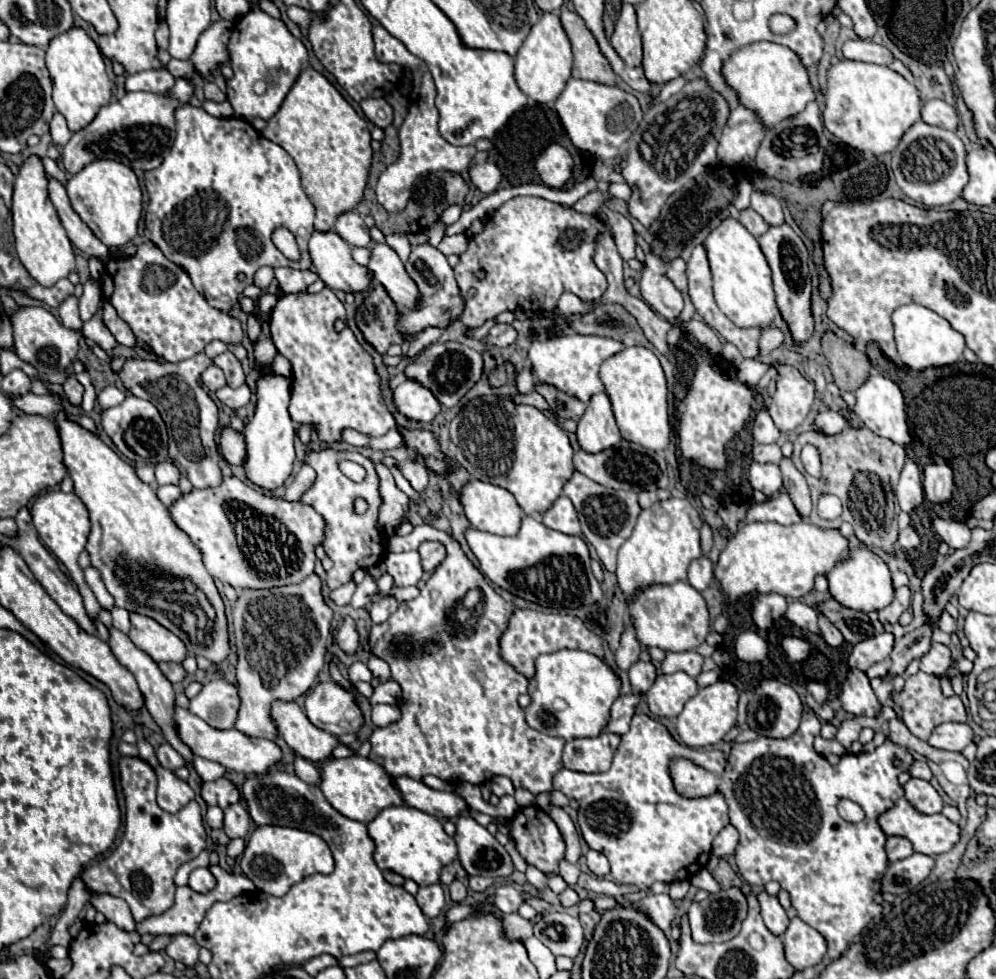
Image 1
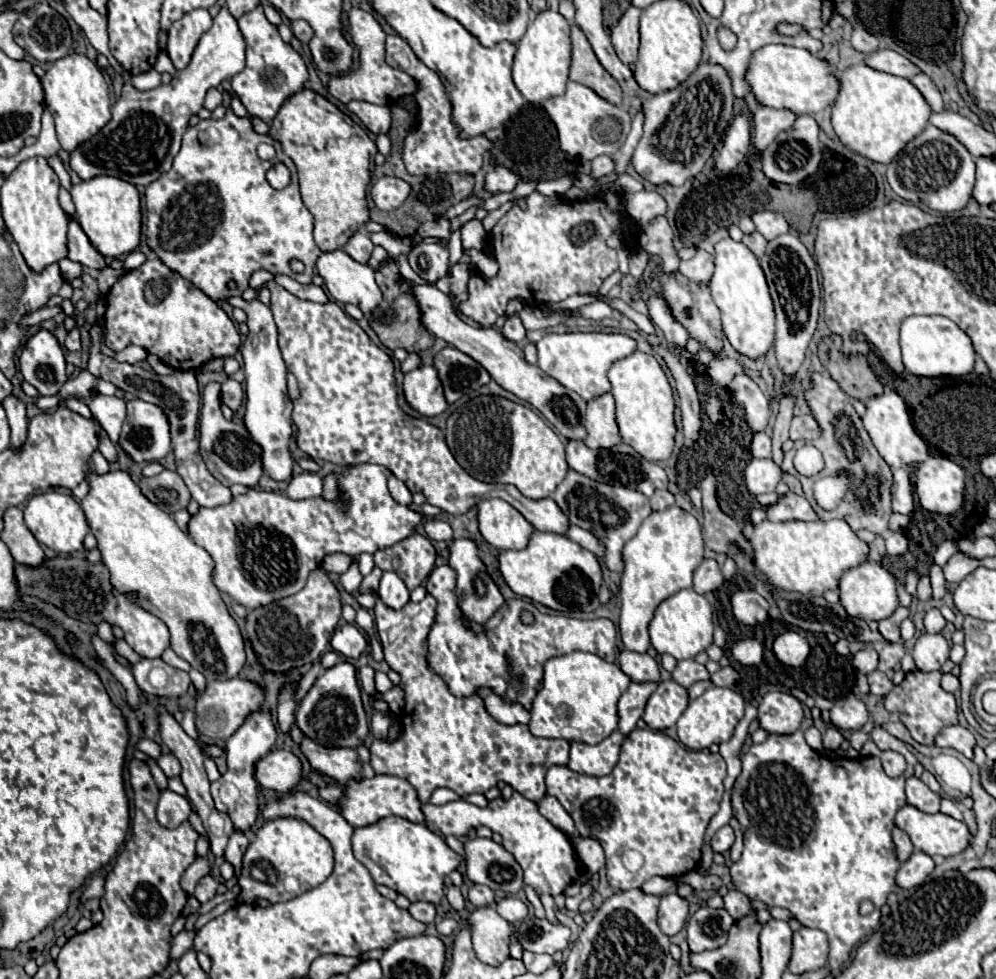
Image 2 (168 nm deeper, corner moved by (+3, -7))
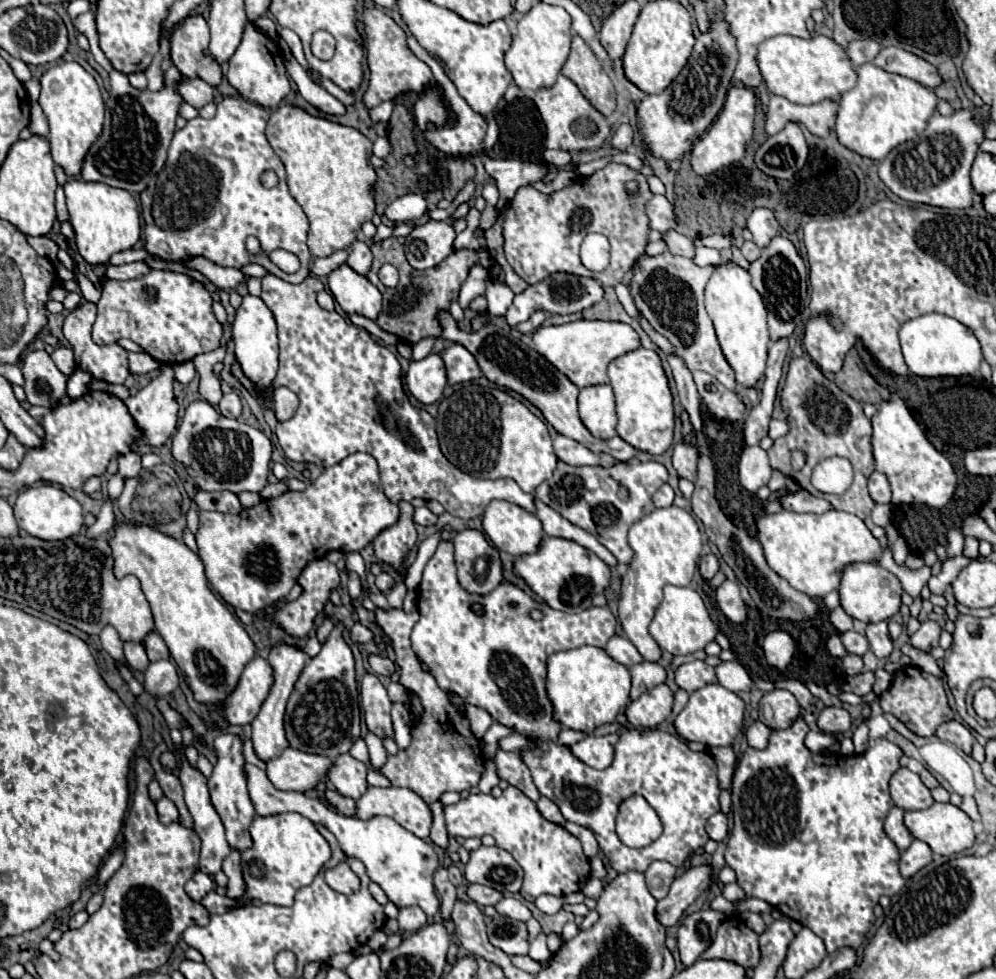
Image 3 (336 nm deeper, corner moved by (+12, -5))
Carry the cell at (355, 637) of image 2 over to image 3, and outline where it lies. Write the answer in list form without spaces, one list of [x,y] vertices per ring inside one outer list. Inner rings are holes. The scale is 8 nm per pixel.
[[[355,624],[353,628],[351,628],[351,638],[355,640],[355,642],[369,642],[371,638],[373,638],[373,632],[367,628],[367,626],[363,626],[363,624]]]

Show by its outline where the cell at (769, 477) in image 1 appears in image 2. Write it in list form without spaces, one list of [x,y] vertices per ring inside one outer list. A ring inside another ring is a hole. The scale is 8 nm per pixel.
[[[770,458],[752,460],[744,470],[744,482],[754,496],[774,492],[780,482],[780,468]]]

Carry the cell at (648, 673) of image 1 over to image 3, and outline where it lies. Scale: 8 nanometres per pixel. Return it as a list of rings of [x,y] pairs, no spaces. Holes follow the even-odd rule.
[[[613,636],[613,638],[607,642],[605,650],[607,650],[607,654],[609,654],[611,658],[615,658],[617,662],[621,662],[621,664],[625,664],[625,666],[643,662],[643,658],[641,658],[641,654],[637,652],[637,648],[635,648],[625,636]]]

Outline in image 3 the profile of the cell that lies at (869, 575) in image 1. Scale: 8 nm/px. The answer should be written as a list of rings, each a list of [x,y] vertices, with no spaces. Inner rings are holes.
[[[871,562],[871,564],[849,564],[843,570],[839,594],[841,594],[841,608],[861,622],[881,622],[889,620],[893,614],[901,608],[901,582],[895,574],[885,570],[883,566]]]

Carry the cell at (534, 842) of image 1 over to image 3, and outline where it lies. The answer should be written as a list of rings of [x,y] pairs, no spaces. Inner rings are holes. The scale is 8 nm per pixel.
[[[507,786],[499,798],[493,798],[491,794],[471,794],[453,806],[445,806],[445,822],[449,836],[481,838],[491,834],[497,840],[497,846],[507,850],[525,870],[521,896],[527,902],[535,902],[535,898],[541,894],[567,896],[571,892],[579,892],[589,880],[591,866],[589,858],[581,850],[579,840],[563,826],[543,820],[535,802],[515,786]]]

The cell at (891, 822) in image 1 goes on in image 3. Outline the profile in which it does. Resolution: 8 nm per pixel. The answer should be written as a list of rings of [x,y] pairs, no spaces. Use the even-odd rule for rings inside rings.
[[[935,802],[927,810],[907,812],[905,826],[915,838],[927,842],[929,848],[941,856],[959,854],[975,842],[973,820],[953,804]]]

